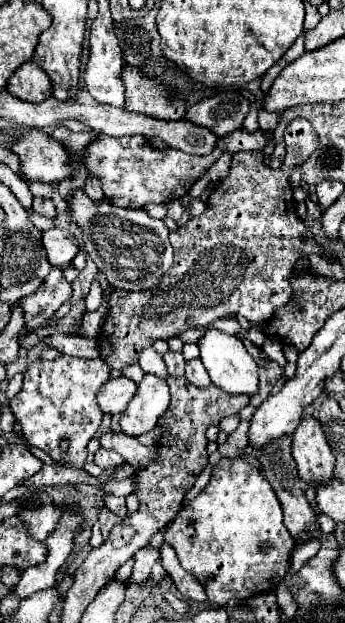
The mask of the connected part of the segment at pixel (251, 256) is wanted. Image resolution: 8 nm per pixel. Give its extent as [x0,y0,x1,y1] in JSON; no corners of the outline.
[97,120,321,368]

